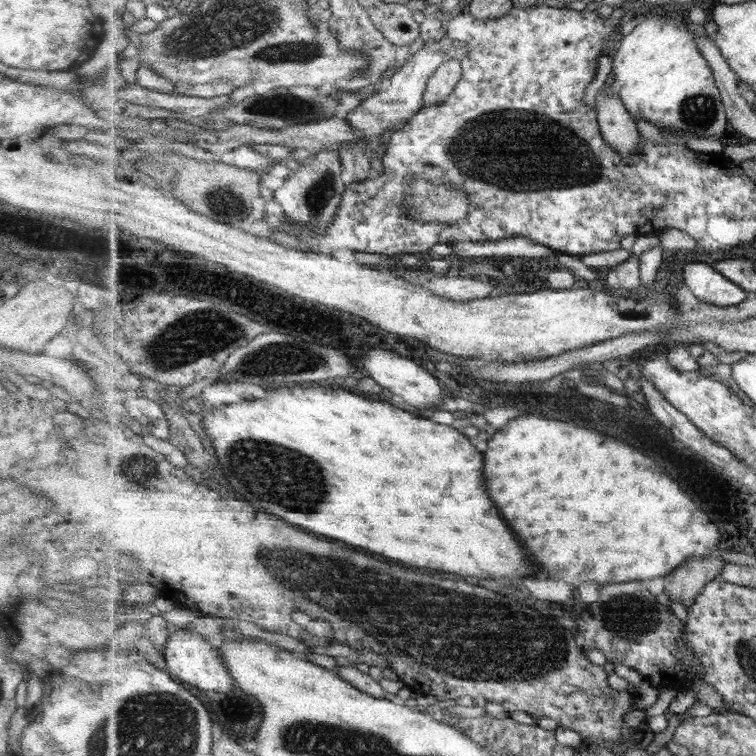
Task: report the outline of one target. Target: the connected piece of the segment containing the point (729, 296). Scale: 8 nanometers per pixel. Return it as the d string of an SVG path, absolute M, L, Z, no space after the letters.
M705 262L687 263L682 278L699 300L713 305L738 305L752 295Z

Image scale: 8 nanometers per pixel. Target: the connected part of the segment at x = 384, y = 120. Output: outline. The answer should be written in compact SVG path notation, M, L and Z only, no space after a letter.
M436 42L427 45L427 47L419 48L411 56L413 60L395 71L391 77L391 85L386 91L380 90L363 100L360 106L349 111L345 117L353 125L353 128L363 132L373 144L380 141L380 137L387 130L393 130L401 122L406 124L413 116L416 116L424 107L424 91L427 88L429 78L435 74L440 64L443 64L447 58L451 58L451 56L439 51Z

